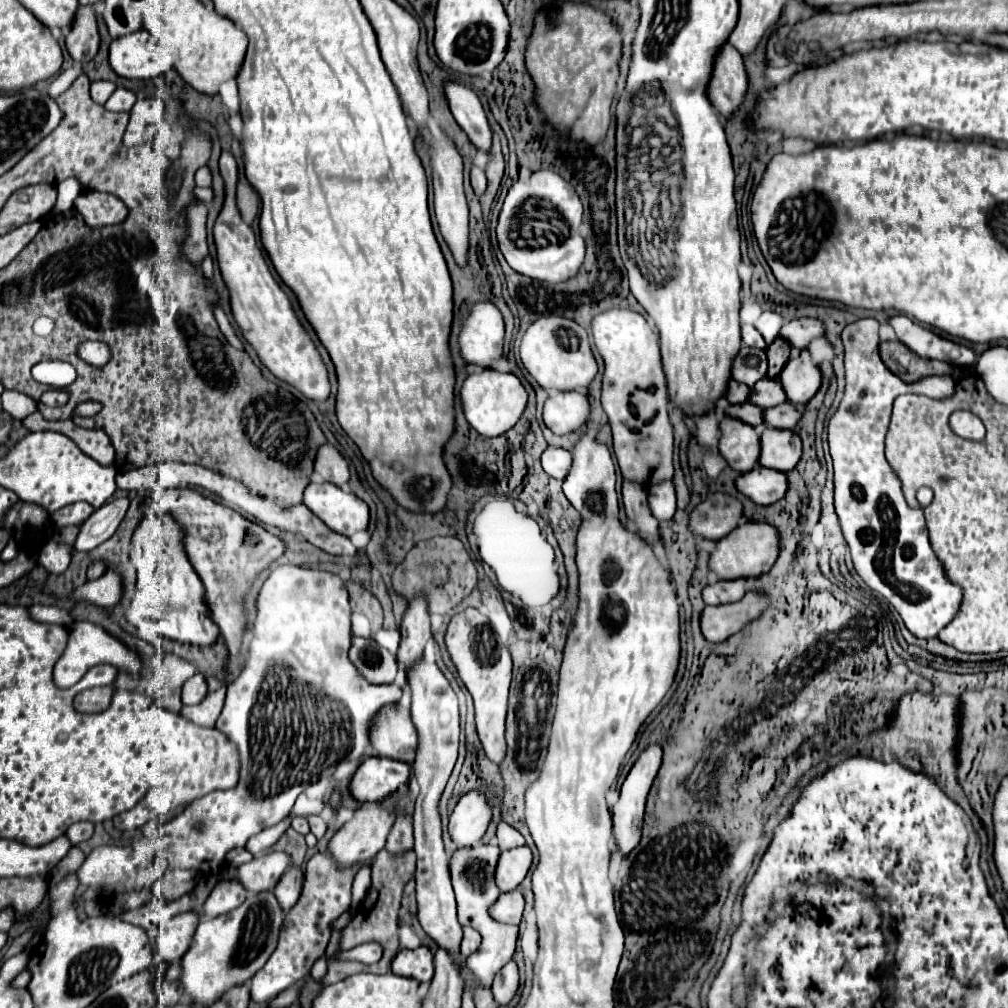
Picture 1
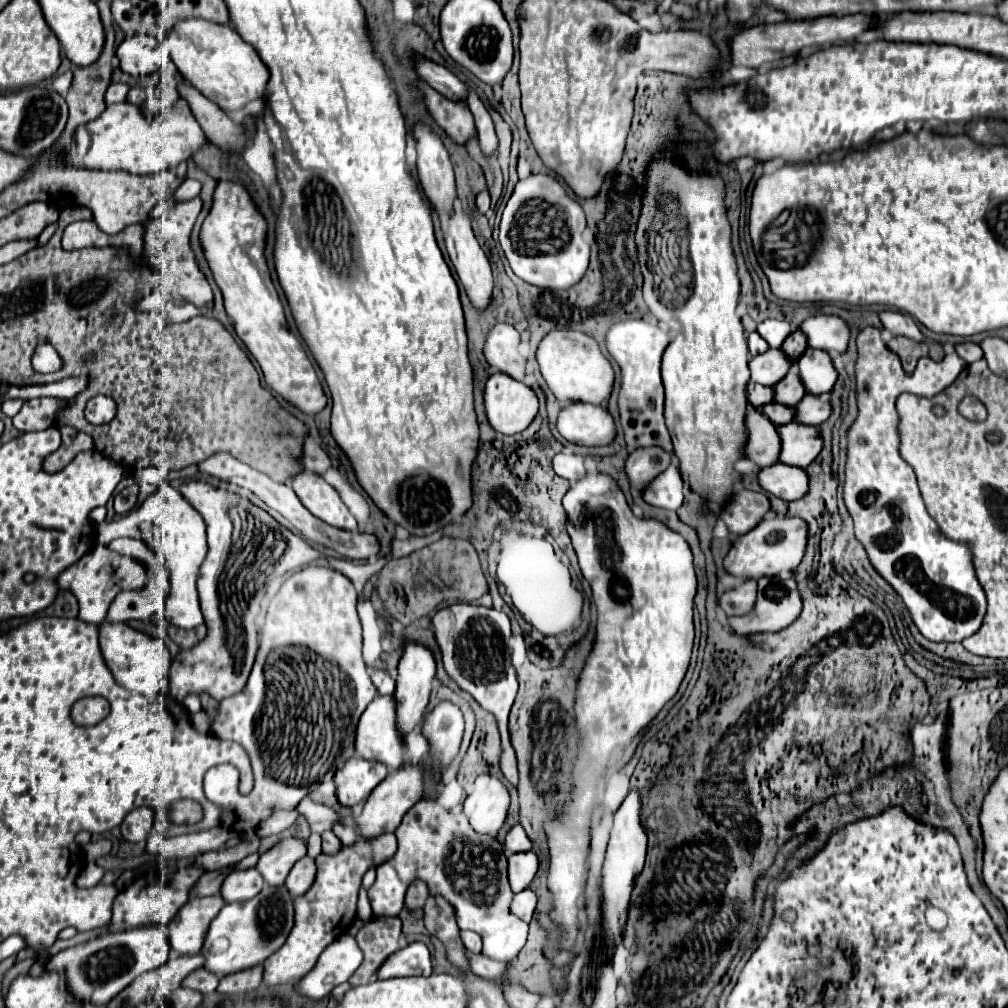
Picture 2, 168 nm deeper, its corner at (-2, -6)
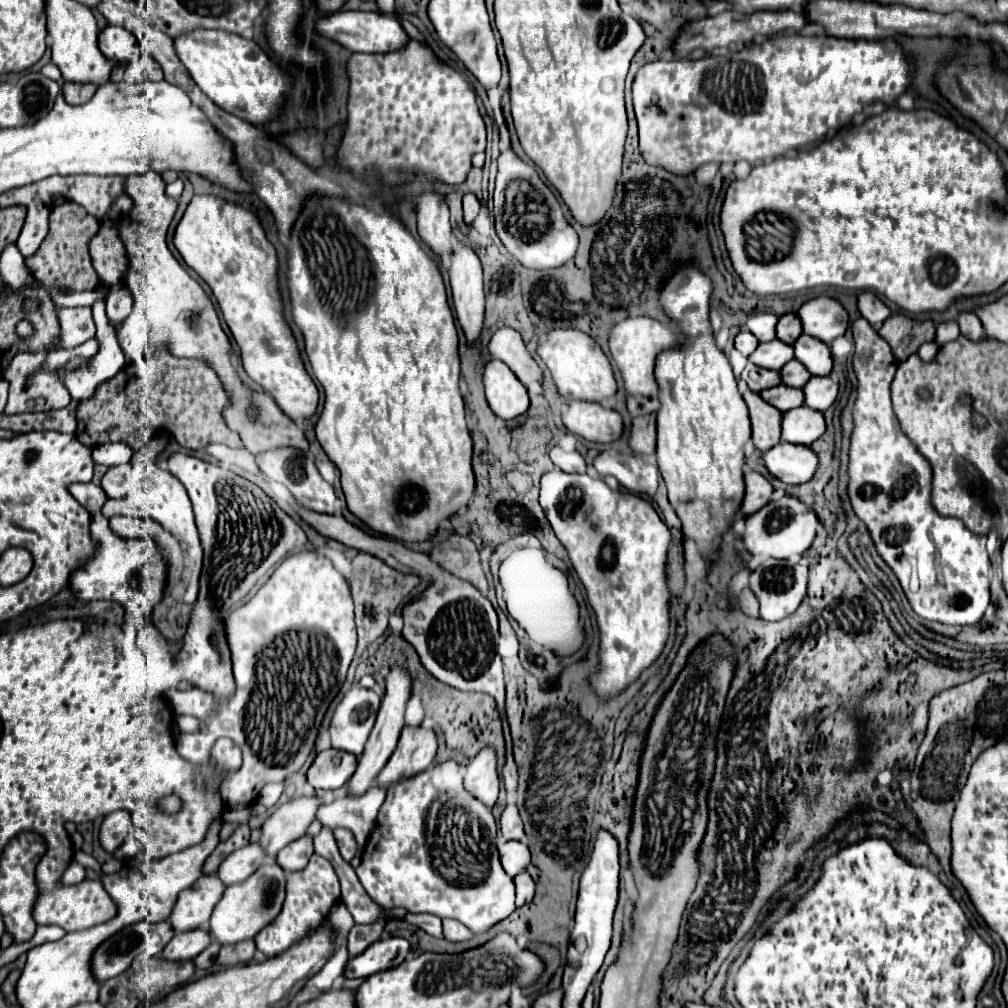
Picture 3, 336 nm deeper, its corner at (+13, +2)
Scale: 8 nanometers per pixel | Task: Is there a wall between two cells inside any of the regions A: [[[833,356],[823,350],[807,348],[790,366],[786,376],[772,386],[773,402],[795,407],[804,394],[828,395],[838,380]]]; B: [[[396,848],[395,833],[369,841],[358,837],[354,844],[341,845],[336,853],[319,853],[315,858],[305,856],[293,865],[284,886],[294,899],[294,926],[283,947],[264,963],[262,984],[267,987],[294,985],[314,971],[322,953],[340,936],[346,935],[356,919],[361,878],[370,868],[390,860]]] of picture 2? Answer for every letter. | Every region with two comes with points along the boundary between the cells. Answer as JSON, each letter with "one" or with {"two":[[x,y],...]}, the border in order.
{"A":{"two":[[795,362],[799,381],[806,393]]},"B":{"two":[[314,858],[316,871],[312,883],[301,895],[294,899]]}}

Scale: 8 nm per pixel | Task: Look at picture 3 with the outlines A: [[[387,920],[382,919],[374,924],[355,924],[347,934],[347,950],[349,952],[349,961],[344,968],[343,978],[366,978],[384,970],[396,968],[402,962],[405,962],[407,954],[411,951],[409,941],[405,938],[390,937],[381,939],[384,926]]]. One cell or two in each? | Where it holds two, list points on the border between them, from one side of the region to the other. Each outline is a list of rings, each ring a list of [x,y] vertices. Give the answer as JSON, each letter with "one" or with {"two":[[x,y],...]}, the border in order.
{"A":{"two":[[380,939],[377,939],[358,955],[349,958]]}}

